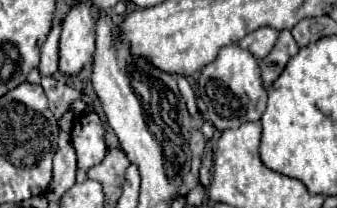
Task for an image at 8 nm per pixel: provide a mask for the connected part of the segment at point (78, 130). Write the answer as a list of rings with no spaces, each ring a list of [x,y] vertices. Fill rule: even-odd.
[[[95,111],[75,117],[71,141],[77,151],[77,167],[89,169],[103,161],[107,145],[105,145],[105,129]]]

